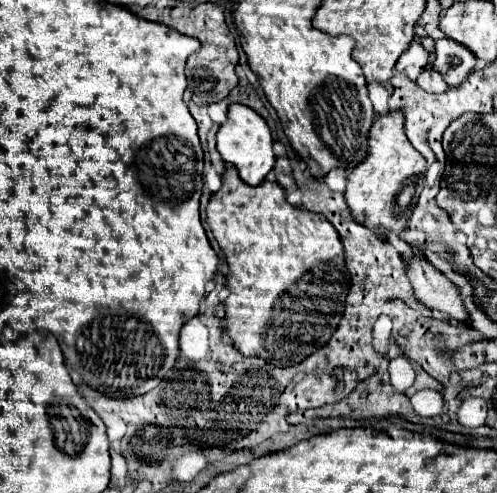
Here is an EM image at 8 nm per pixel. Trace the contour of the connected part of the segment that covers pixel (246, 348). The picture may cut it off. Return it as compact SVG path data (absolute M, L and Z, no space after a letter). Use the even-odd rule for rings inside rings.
M231 166L223 172L223 186L209 200L207 224L229 266L227 288L231 294L223 300L223 306L225 332L231 344L243 356L259 356L279 368L295 366L325 346L343 318L345 298L351 286L343 246L331 222L315 212L291 206L285 200L285 190L277 182L265 180L259 186L247 186Z

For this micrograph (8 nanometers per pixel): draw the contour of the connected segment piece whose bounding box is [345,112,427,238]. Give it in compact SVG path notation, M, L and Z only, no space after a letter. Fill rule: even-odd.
M389 112L387 116L379 116L369 132L369 156L347 176L345 202L351 210L351 216L355 216L355 222L371 228L381 238L385 238L387 232L395 232L399 236L407 228L411 208L417 202L417 196L425 184L423 178L427 162L407 140L403 122L405 120L401 112ZM407 184L415 186L415 198L409 208L401 208L397 198Z

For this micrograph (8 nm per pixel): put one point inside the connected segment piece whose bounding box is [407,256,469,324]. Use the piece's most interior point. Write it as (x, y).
(433, 289)

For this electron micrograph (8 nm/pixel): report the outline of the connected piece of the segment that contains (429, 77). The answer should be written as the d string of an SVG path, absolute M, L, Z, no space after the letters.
M427 68L419 78L417 78L417 84L421 90L425 92L431 92L431 94L439 94L439 92L445 92L447 90L447 84L443 82L443 76L439 72L435 72L433 68Z

